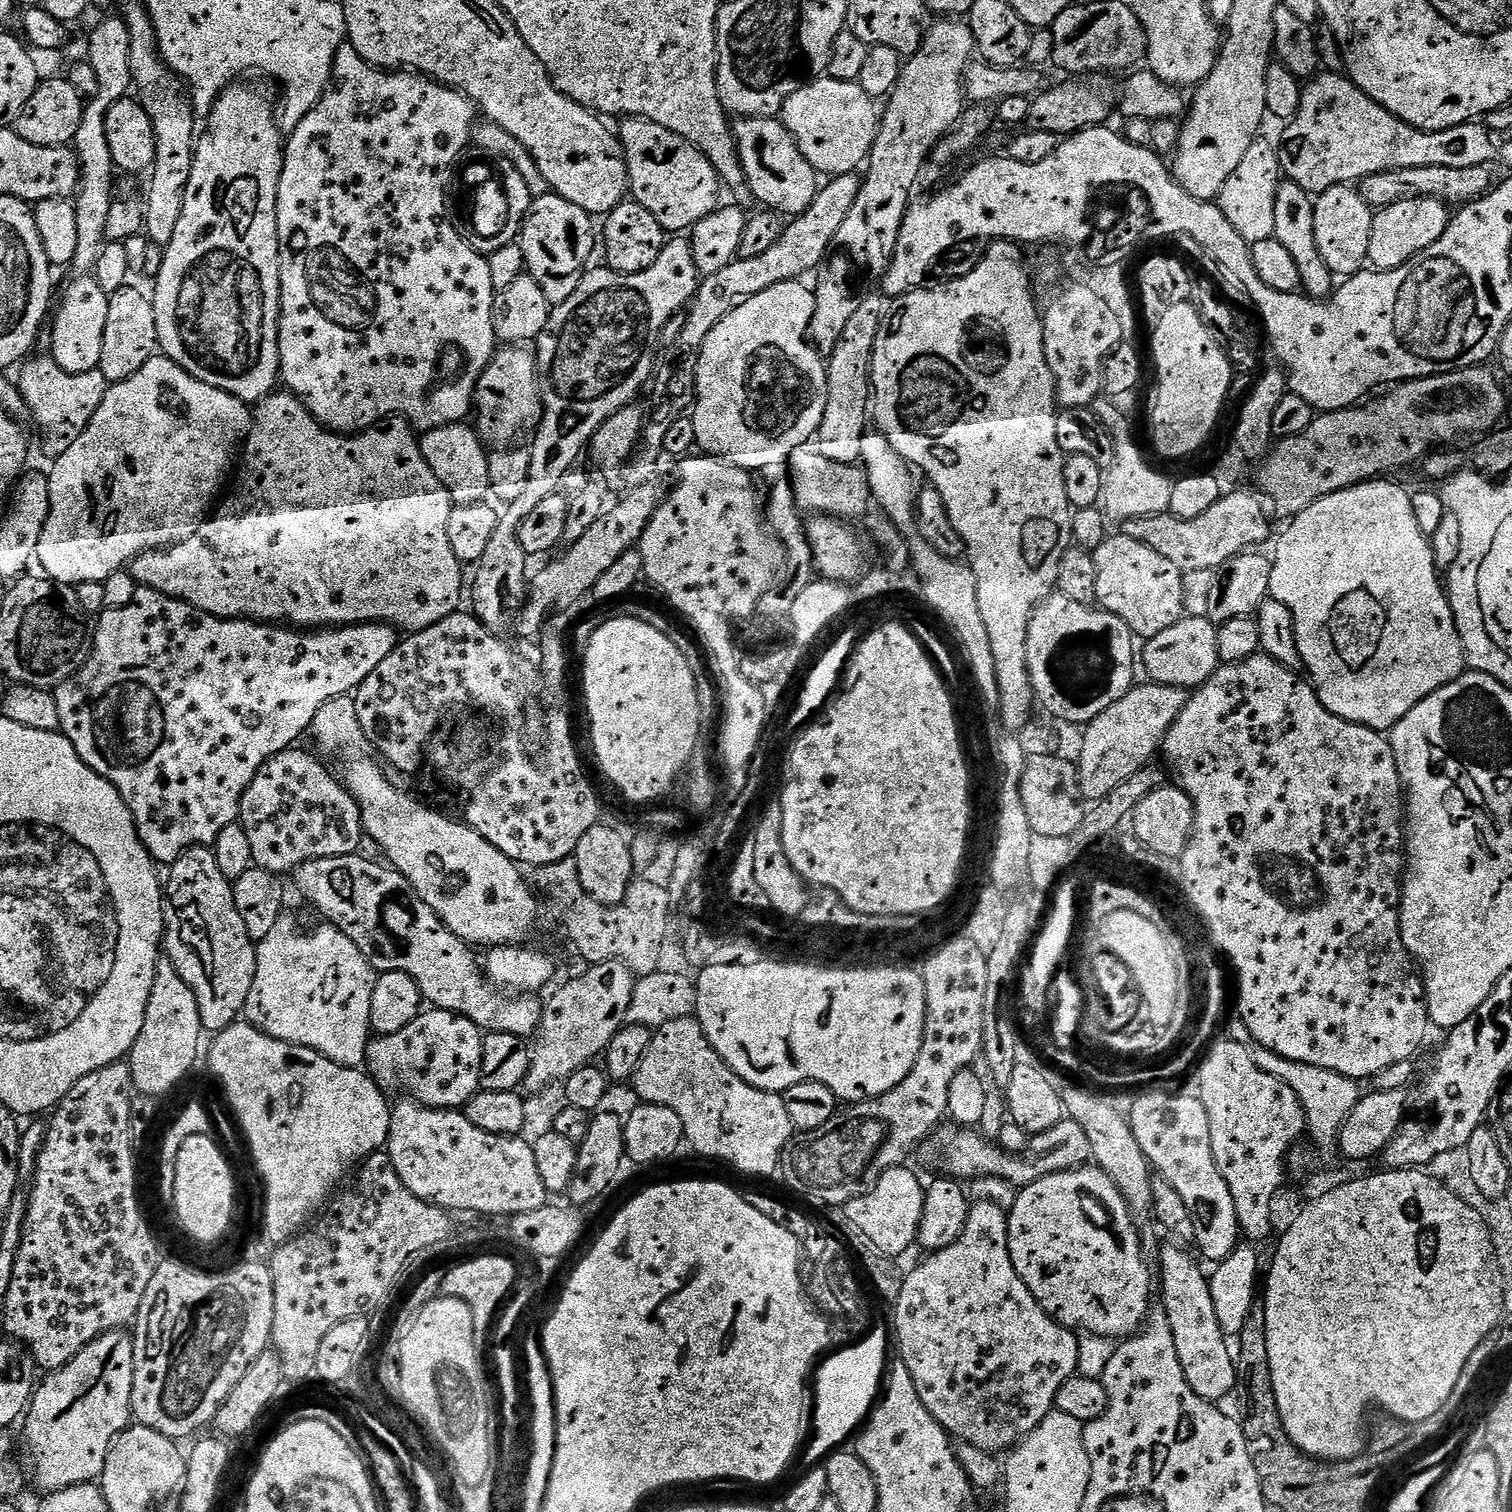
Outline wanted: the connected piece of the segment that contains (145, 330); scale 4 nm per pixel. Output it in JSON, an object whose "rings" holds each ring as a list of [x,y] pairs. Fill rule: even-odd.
{"rings":[[[132,287],[119,288],[108,297],[110,311],[106,314],[106,334],[102,334],[102,358],[99,370],[109,382],[125,380],[130,378],[130,374],[138,374],[138,370],[142,370],[142,366],[146,366],[146,362],[150,362],[150,358],[158,352],[158,326],[154,318],[151,295],[147,291],[139,292]]]}

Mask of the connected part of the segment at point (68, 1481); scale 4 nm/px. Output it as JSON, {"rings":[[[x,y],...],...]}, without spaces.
{"rings":[[[128,1330],[102,1334],[70,1363],[57,1372],[47,1373],[37,1383],[32,1403],[22,1420],[22,1460],[30,1473],[31,1487],[33,1484],[40,1494],[51,1494],[70,1486],[99,1481],[111,1444],[133,1419],[132,1337],[133,1333]]]}

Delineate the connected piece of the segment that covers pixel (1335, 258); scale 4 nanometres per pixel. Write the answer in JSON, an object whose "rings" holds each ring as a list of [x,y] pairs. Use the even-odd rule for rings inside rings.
{"rings":[[[1346,184],[1334,186],[1315,197],[1314,242],[1318,242],[1318,254],[1322,254],[1322,262],[1326,262],[1333,277],[1354,276],[1369,263],[1373,215],[1373,209],[1362,202],[1359,191]]]}

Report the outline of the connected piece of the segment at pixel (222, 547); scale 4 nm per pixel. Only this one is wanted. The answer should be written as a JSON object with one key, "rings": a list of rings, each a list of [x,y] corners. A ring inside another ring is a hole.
{"rings":[[[277,390],[255,405],[252,426],[242,444],[242,456],[243,452],[244,461],[240,464],[236,485],[228,497],[223,497],[224,505],[215,509],[216,516],[215,512],[209,515],[200,529],[181,544],[144,552],[131,561],[130,571],[137,585],[153,588],[175,600],[185,600],[208,616],[223,620],[254,620],[261,624],[291,626],[297,630],[319,630],[346,624],[391,624],[393,628],[405,628],[403,631],[411,634],[421,632],[426,626],[434,626],[434,622],[442,622],[442,618],[461,607],[460,595],[466,592],[465,569],[454,550],[450,550],[450,537],[446,531],[454,505],[434,470],[430,470],[426,458],[422,458],[417,433],[407,420],[389,416],[373,428],[365,428],[355,434],[329,432],[309,414],[300,399],[287,390]]]}

